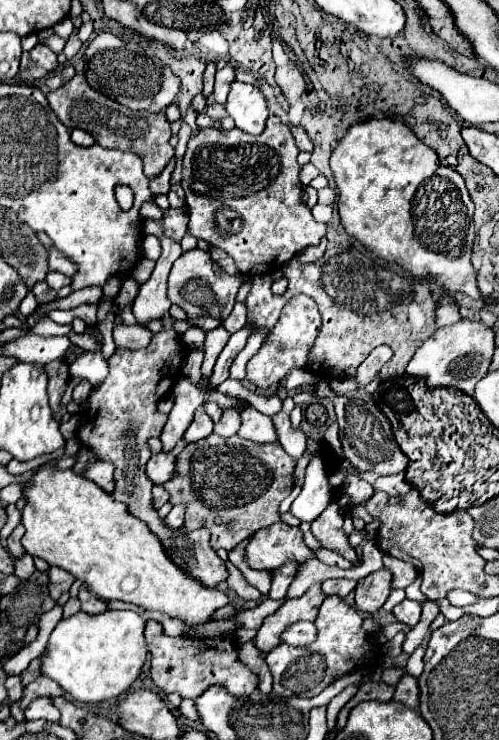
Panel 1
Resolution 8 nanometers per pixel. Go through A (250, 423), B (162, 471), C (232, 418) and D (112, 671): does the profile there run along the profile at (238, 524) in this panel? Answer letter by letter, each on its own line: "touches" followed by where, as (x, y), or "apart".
A: touches (256, 441)
B: touches (173, 473)
C: touches (224, 436)
D: apart

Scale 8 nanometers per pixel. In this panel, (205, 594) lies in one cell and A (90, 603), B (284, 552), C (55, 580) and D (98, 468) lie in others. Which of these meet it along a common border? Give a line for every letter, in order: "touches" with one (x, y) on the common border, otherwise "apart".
A: touches (94, 593)
B: apart
C: touches (65, 570)
D: touches (97, 485)

